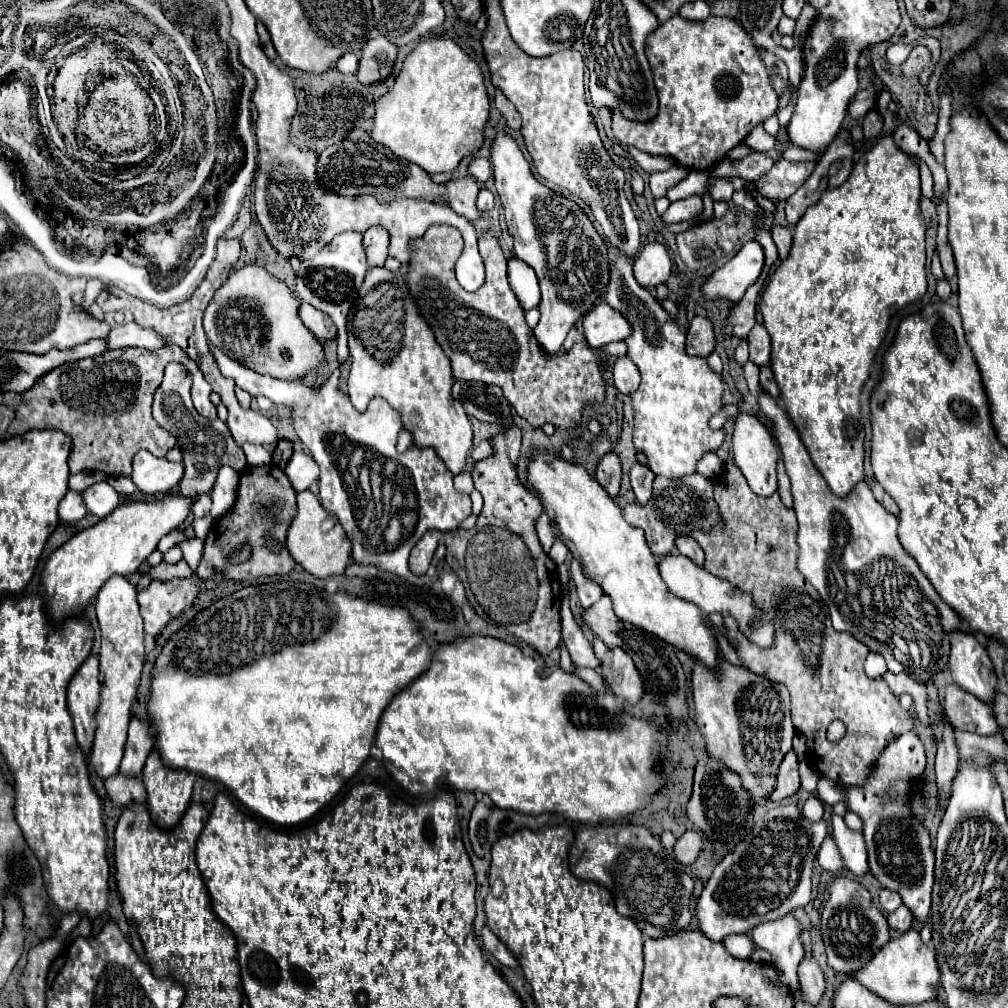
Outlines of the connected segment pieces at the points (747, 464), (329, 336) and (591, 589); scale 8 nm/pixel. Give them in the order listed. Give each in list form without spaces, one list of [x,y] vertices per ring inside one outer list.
[[[739,413],[735,417],[735,433],[733,433],[733,461],[745,475],[749,487],[759,497],[771,497],[777,491],[777,461],[779,449],[773,443],[773,437],[765,429],[765,425],[747,413]]]
[[[303,301],[299,307],[299,317],[317,335],[319,341],[333,341],[337,337],[337,327],[331,321],[331,317],[327,313],[315,309],[313,305]]]
[[[577,559],[571,561],[571,567],[569,567],[569,573],[571,573],[571,579],[575,581],[575,587],[577,587],[577,593],[579,593],[579,601],[581,601],[581,607],[591,607],[595,601],[599,601],[599,597],[603,595],[603,591],[597,587],[595,581],[587,579],[581,571],[581,565]]]

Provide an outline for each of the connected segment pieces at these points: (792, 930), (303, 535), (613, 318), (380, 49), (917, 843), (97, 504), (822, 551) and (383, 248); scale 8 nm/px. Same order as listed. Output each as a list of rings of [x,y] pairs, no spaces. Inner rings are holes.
[[[793,915],[761,923],[751,931],[753,943],[777,957],[775,967],[779,971],[779,977],[793,993],[795,993],[795,983],[799,983],[797,965],[805,955],[805,947],[801,943],[801,931],[803,925]]]
[[[309,489],[297,493],[297,507],[299,507],[299,513],[293,519],[289,533],[287,533],[287,549],[291,551],[293,559],[299,565],[303,565],[305,571],[309,571],[311,575],[315,575],[319,579],[327,579],[331,575],[341,575],[345,571],[347,563],[351,561],[351,541],[345,535],[345,529],[341,525],[335,525],[329,531],[321,529],[321,523],[327,517],[327,511],[323,509],[323,505],[315,497],[315,493]]]
[[[605,301],[591,311],[591,315],[583,317],[583,331],[585,339],[593,349],[599,349],[607,343],[627,339],[631,335],[631,323],[625,315],[609,307]]]
[[[383,35],[371,39],[363,47],[363,55],[359,61],[359,71],[357,71],[359,83],[375,85],[379,81],[385,81],[393,73],[395,59],[397,59],[397,45],[393,45]]]
[[[915,733],[901,735],[881,753],[881,763],[863,789],[847,789],[849,809],[863,819],[863,835],[869,851],[869,869],[885,889],[897,891],[917,921],[925,921],[931,909],[933,843],[925,823],[911,815],[909,795],[913,783],[925,771],[925,747]]]
[[[95,483],[89,489],[83,491],[85,497],[85,505],[87,511],[97,515],[99,519],[107,517],[121,501],[119,501],[119,493],[109,485],[109,483]]]
[[[759,389],[757,403],[773,425],[773,435],[791,479],[799,523],[797,569],[827,603],[833,627],[851,631],[871,651],[879,651],[893,673],[907,671],[919,683],[931,679],[937,667],[939,671],[947,667],[947,639],[951,631],[961,627],[961,621],[939,597],[917,561],[903,549],[897,537],[897,517],[885,511],[863,481],[857,483],[847,497],[831,493],[811,463],[793,423],[777,407],[777,401]],[[875,569],[893,569],[895,585],[889,581],[887,589],[883,577],[875,577]]]
[[[375,225],[375,227],[369,227],[363,237],[365,237],[365,247],[367,247],[369,267],[383,265],[389,255],[389,231],[381,225]]]

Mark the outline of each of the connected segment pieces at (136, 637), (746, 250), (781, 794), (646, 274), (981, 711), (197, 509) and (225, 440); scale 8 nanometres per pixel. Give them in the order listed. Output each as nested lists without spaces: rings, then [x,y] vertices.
[[[113,575],[101,587],[97,595],[97,619],[101,627],[101,649],[99,649],[99,681],[101,681],[101,705],[97,715],[97,731],[91,749],[91,765],[97,775],[107,779],[119,769],[123,757],[123,745],[127,741],[127,725],[131,719],[131,703],[135,699],[141,671],[143,671],[143,619],[139,615],[137,591],[127,577]]]
[[[757,241],[745,243],[733,259],[729,259],[723,267],[719,267],[711,279],[703,285],[705,299],[727,299],[737,303],[747,287],[751,287],[763,269],[765,253]]]
[[[789,751],[779,767],[779,779],[777,779],[777,787],[771,793],[771,801],[781,801],[785,797],[791,797],[799,791],[801,781],[799,781],[799,771],[797,771],[797,755],[795,751]]]
[[[647,243],[635,259],[635,279],[639,285],[651,289],[657,283],[665,283],[671,275],[671,257],[663,243]]]
[[[949,685],[945,693],[943,711],[949,723],[959,731],[969,731],[977,735],[999,733],[995,719],[991,719],[991,707],[979,701],[975,695],[963,691],[959,685]]]
[[[199,495],[193,503],[193,515],[195,517],[205,517],[211,511],[211,497],[209,495]]]
[[[169,363],[165,367],[165,377],[161,387],[155,393],[153,399],[153,417],[155,421],[165,427],[167,431],[171,431],[177,437],[177,443],[183,449],[183,463],[185,463],[185,475],[179,483],[177,489],[173,489],[171,493],[179,491],[183,495],[197,495],[197,493],[209,493],[215,485],[217,479],[217,471],[223,465],[229,467],[245,467],[245,455],[243,449],[235,443],[235,439],[231,437],[231,431],[227,427],[227,423],[223,423],[221,419],[205,419],[201,417],[189,397],[189,389],[191,389],[191,375],[187,371],[187,367],[183,363]]]

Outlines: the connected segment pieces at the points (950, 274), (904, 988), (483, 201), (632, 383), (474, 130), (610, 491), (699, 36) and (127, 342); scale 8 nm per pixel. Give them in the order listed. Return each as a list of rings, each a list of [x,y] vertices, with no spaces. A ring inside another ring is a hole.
[[[945,201],[937,203],[937,213],[939,213],[939,233],[937,233],[937,255],[941,261],[941,267],[947,275],[947,281],[955,277],[955,263],[953,263],[953,251],[947,239],[947,205]]]
[[[909,929],[901,937],[891,939],[881,951],[877,951],[863,971],[857,971],[851,977],[895,1005],[919,1005],[923,1001],[935,999],[941,989],[941,973],[937,967],[935,949],[925,945],[915,929]]]
[[[483,187],[483,189],[479,191],[479,195],[477,195],[477,209],[479,209],[479,213],[487,213],[487,211],[491,211],[493,205],[495,205],[495,197],[493,197],[493,193],[491,193],[489,189]]]
[[[619,357],[613,367],[614,385],[622,391],[634,391],[639,387],[639,371],[627,357]]]
[[[453,39],[421,41],[405,59],[393,89],[375,103],[375,117],[371,137],[389,147],[397,157],[419,165],[433,173],[451,173],[461,159],[481,149],[485,139],[485,125],[489,119],[489,97],[483,83],[479,63],[469,57]]]
[[[607,453],[595,471],[595,479],[597,483],[607,491],[607,495],[611,499],[617,497],[619,493],[619,485],[621,485],[621,461],[615,453]]]
[[[673,15],[661,23],[647,37],[647,59],[655,75],[655,87],[659,93],[659,115],[651,123],[633,123],[623,119],[619,111],[613,113],[613,135],[621,145],[637,147],[645,153],[659,153],[683,161],[687,169],[711,169],[729,149],[739,145],[749,131],[765,121],[777,109],[777,95],[773,91],[769,73],[761,61],[759,49],[747,31],[731,17],[709,17],[705,21],[687,21]]]
[[[127,323],[119,327],[111,327],[109,335],[105,337],[107,349],[117,349],[117,347],[143,347],[143,349],[155,349],[167,345],[155,331],[147,331],[139,327],[137,323]]]

